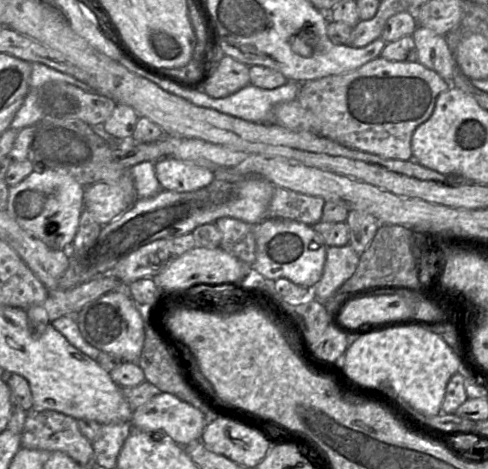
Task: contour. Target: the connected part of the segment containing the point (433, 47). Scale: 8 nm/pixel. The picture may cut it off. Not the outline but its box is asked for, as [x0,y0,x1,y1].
[412,25,457,83]

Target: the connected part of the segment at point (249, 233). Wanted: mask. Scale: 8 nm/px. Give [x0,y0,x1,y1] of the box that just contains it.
[214,217,256,265]

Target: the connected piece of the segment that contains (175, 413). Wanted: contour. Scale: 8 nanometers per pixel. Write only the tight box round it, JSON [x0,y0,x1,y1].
[130,393,214,446]

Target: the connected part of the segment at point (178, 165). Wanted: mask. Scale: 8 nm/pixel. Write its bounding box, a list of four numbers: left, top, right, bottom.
[154,157,214,192]

